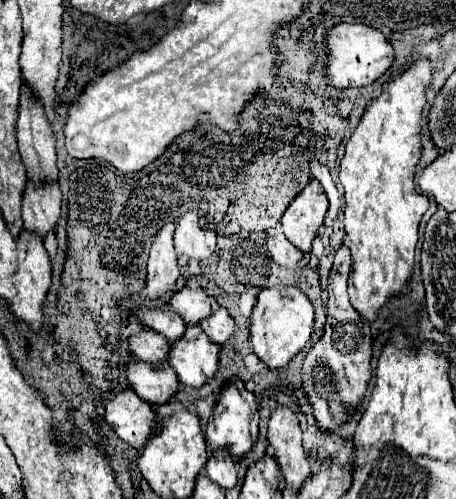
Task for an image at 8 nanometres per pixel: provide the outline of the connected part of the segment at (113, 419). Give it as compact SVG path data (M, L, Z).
M133 389L103 393L105 421L131 447L141 449L155 431L155 411Z

